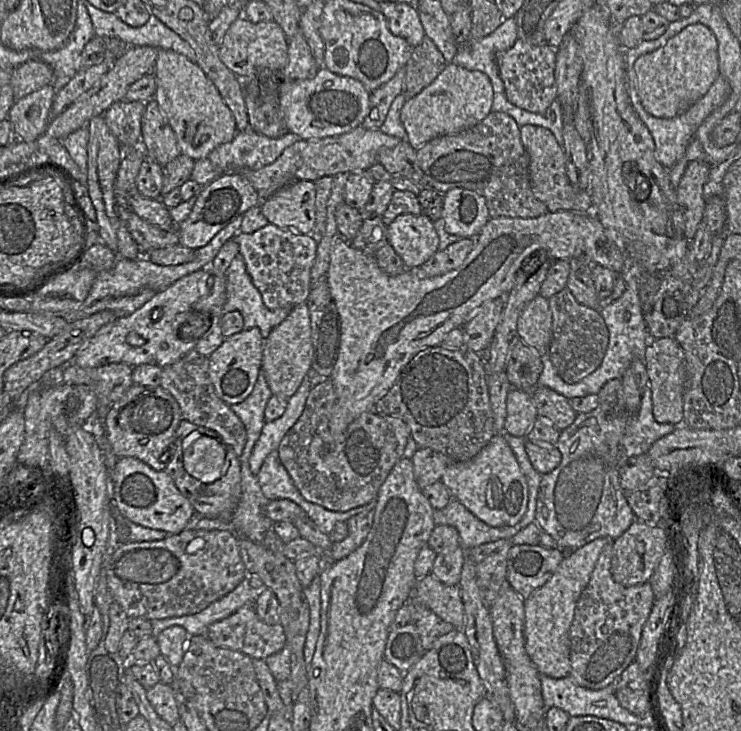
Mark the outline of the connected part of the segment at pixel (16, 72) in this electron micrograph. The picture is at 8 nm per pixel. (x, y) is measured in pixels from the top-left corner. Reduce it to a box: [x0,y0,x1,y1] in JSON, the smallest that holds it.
[11,60,52,100]

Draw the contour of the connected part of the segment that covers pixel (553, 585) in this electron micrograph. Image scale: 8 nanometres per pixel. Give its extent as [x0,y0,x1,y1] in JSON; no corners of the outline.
[525,537,612,679]

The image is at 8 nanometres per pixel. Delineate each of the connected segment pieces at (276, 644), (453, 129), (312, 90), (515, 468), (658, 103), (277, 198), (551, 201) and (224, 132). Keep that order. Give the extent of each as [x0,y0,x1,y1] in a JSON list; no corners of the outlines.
[[207,604,286,660],[401,62,493,149],[280,66,371,139],[440,432,528,526],[634,24,719,117],[260,181,316,234],[520,125,593,212],[154,50,238,161]]

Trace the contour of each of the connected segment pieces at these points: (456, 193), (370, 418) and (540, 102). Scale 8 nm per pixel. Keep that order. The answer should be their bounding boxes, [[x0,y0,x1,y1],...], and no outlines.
[[443,188,490,238],[277,379,410,512],[497,39,557,114]]

